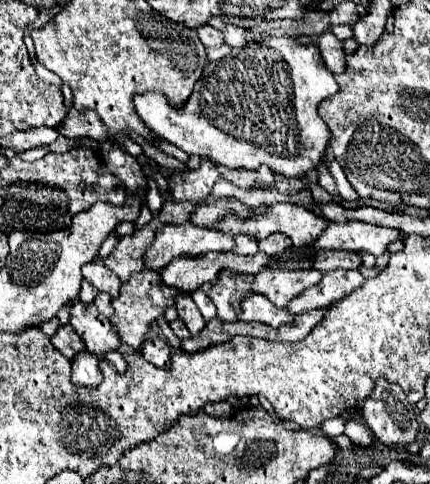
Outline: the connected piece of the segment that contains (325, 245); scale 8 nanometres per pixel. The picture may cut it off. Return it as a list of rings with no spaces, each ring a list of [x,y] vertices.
[[[347,221],[347,223],[331,223],[327,229],[315,239],[309,247],[311,249],[363,249],[371,255],[379,257],[385,253],[387,245],[397,241],[401,233],[397,229],[387,229],[371,223],[361,221]]]

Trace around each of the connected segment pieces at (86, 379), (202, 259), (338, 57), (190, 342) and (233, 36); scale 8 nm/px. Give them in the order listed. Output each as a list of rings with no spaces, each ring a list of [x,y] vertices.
[[[79,353],[73,359],[73,373],[71,373],[71,381],[75,385],[85,385],[85,387],[97,387],[101,383],[103,375],[99,371],[99,357],[95,357],[93,353]]]
[[[205,253],[199,257],[177,257],[171,265],[159,271],[163,285],[179,289],[181,293],[193,293],[205,283],[215,283],[221,269],[235,273],[259,273],[265,269],[269,257],[257,253],[253,257],[241,257],[235,253]]]
[[[331,31],[323,33],[317,41],[323,61],[327,65],[327,69],[331,69],[331,73],[343,73],[345,67],[345,51],[343,51],[343,41],[337,39]]]
[[[215,319],[215,321],[207,323],[207,327],[199,335],[189,337],[187,341],[181,341],[181,349],[187,353],[195,353],[199,349],[205,349],[205,347],[215,345],[215,343],[223,343],[227,339],[229,339],[229,335],[223,331],[223,325]]]
[[[212,18],[209,23],[223,33],[226,44],[231,48],[239,49],[239,47],[245,47],[247,45],[247,39],[245,39],[247,31],[245,29],[233,27],[233,25],[227,24],[218,18]]]

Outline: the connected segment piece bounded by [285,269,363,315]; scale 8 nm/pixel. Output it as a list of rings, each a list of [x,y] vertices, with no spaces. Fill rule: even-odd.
[[[335,269],[331,273],[325,273],[323,281],[319,281],[319,285],[303,291],[285,309],[293,315],[299,315],[299,313],[305,313],[311,309],[329,307],[335,301],[341,301],[343,297],[353,293],[361,285],[363,285],[363,275],[357,269],[353,269],[353,271]]]

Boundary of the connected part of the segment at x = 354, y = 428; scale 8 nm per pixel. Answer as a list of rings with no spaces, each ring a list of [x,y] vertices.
[[[347,419],[347,423],[345,423],[345,435],[351,439],[353,445],[357,445],[361,449],[373,449],[373,445],[375,445],[373,437],[371,437],[371,431],[365,425],[357,423],[357,421]]]

